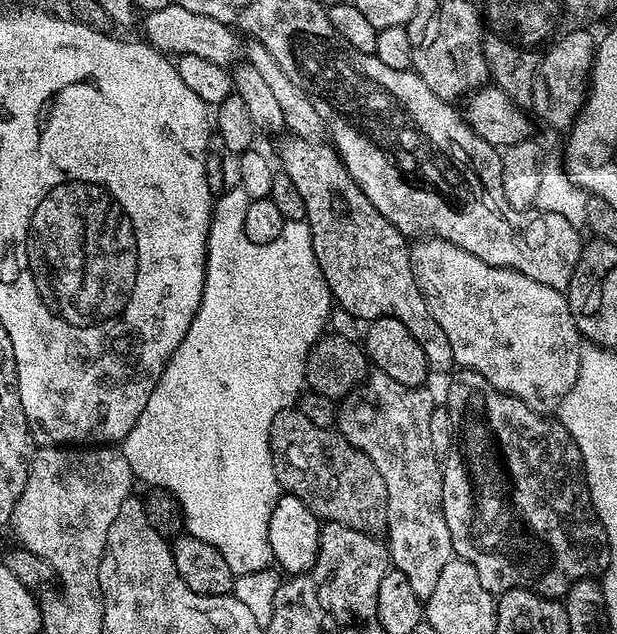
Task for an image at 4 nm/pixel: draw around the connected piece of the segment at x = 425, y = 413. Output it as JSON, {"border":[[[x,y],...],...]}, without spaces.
{"border":[[[380,372],[370,373],[369,377],[349,394],[337,407],[335,423],[339,433],[356,450],[362,450],[375,464],[383,484],[387,484],[387,549],[392,569],[403,572],[411,583],[415,596],[422,600],[435,592],[435,584],[443,567],[455,556],[451,544],[451,532],[447,532],[447,520],[441,511],[443,484],[441,483],[442,463],[431,448],[431,412],[435,405],[429,388],[404,386],[399,380]]]}

